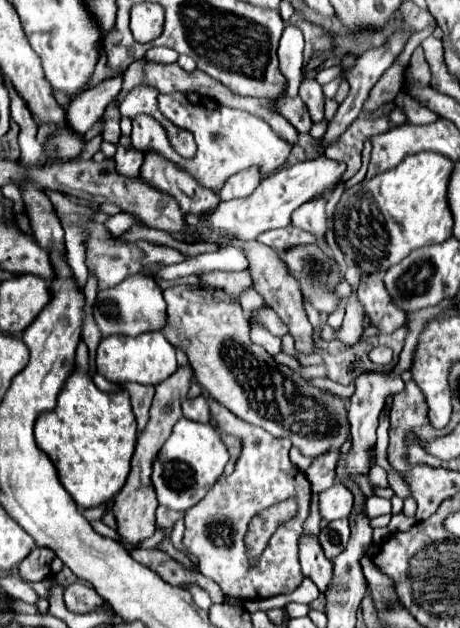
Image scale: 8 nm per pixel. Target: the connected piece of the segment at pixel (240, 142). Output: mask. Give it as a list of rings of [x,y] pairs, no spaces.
[[[185,93],[159,95],[157,103],[159,103],[159,111],[173,125],[193,133],[195,143],[199,147],[195,159],[183,159],[179,155],[161,155],[161,157],[175,161],[175,165],[179,165],[179,169],[191,173],[191,177],[199,185],[205,185],[207,189],[211,189],[215,193],[223,187],[227,177],[231,177],[243,169],[257,167],[263,173],[263,177],[267,177],[267,173],[277,171],[289,157],[291,145],[281,141],[281,137],[265,121],[253,117],[247,111],[225,107],[219,101],[211,101],[209,97],[185,95]]]

